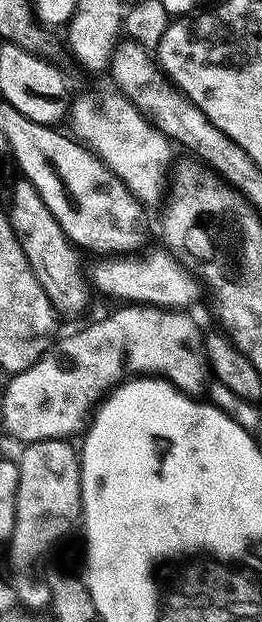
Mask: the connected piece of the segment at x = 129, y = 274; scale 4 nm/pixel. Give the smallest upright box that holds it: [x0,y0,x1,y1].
[87,249,197,310]

